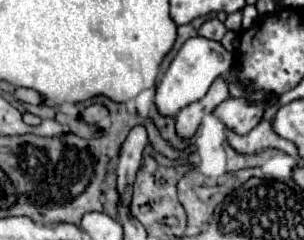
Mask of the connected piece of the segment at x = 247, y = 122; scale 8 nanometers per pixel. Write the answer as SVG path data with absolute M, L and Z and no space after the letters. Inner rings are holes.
M228 98L220 108L216 108L214 116L232 132L244 136L248 134L262 118L264 106L248 104L244 98Z

